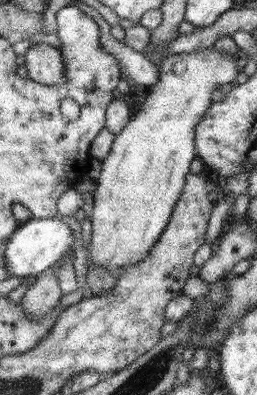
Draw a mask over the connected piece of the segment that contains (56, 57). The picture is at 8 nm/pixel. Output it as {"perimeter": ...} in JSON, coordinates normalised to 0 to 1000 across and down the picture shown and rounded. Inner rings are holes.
{"perimeter":[[[179,109],[128,111],[93,142],[113,197],[191,218],[261,208],[265,172],[237,122]]]}

